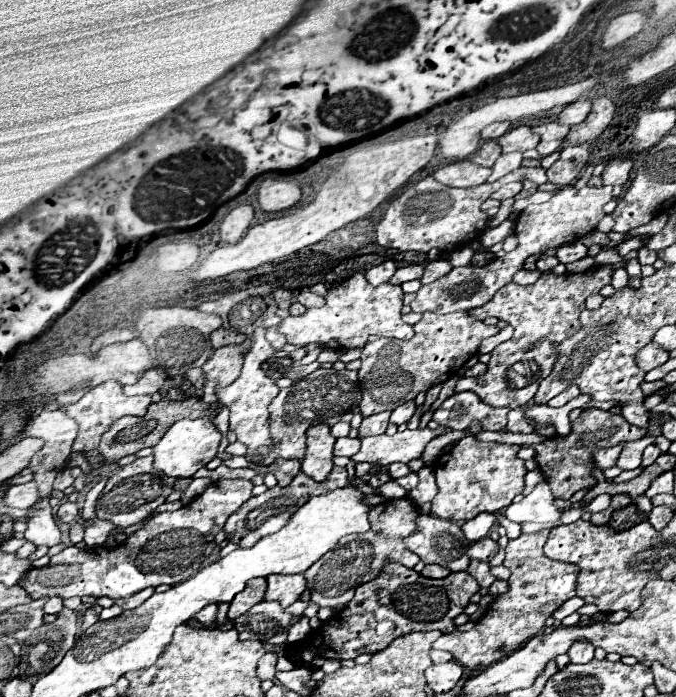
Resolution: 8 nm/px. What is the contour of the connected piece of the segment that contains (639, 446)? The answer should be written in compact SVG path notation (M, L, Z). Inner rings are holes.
M651 435L643 437L643 439L637 439L637 441L631 441L631 443L625 443L623 445L623 451L621 451L621 457L617 459L617 467L621 469L637 469L641 465L641 457L643 457L643 451L647 445L651 445L655 439Z

